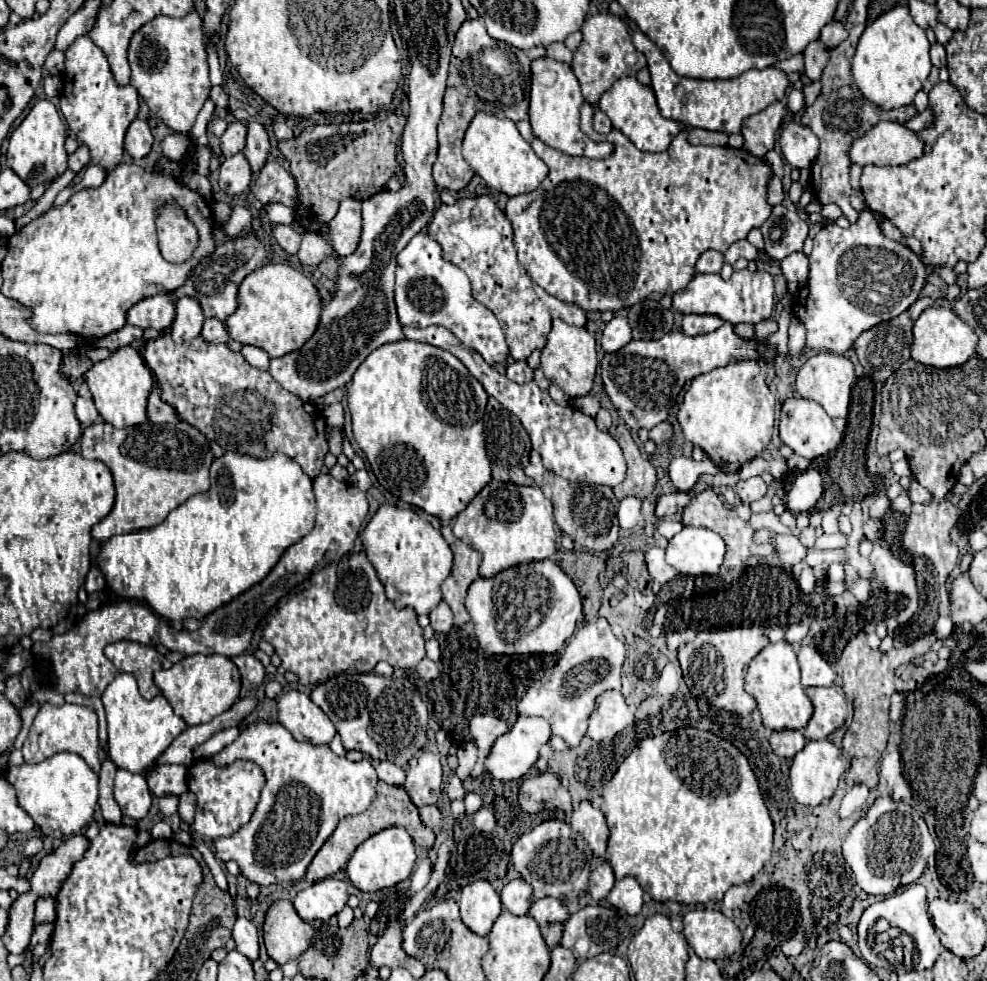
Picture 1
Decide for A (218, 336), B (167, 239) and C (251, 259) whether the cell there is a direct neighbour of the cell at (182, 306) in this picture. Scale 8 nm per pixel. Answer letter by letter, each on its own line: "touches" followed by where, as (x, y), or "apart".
A: touches (202, 326)
B: apart
C: touches (197, 300)

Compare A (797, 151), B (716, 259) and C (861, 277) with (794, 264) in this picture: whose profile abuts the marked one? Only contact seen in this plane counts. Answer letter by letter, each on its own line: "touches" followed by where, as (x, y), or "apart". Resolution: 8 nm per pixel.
A: apart
B: apart
C: touches (808, 274)

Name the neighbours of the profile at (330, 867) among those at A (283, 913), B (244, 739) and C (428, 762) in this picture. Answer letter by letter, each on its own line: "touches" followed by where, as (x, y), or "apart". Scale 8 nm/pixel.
A: apart
B: touches (337, 825)
C: touches (410, 798)

